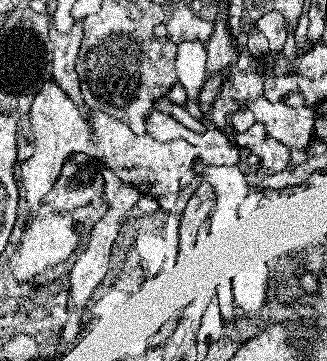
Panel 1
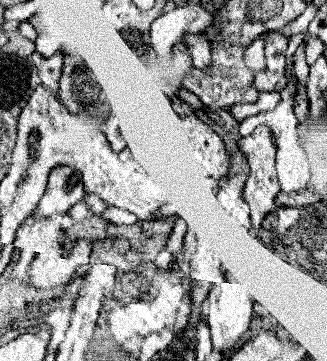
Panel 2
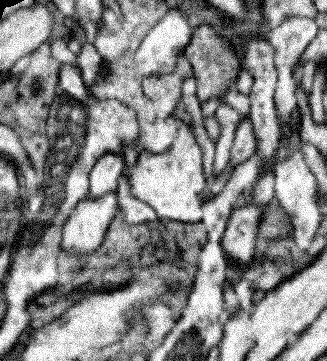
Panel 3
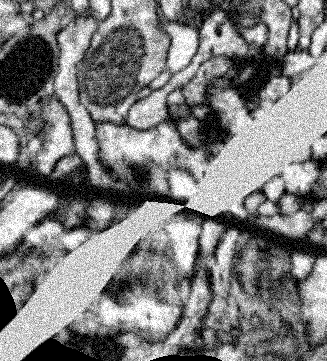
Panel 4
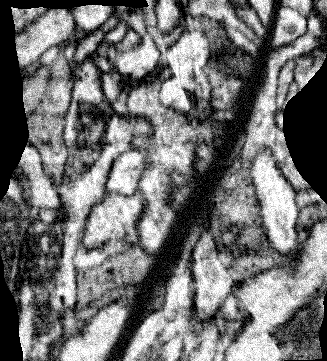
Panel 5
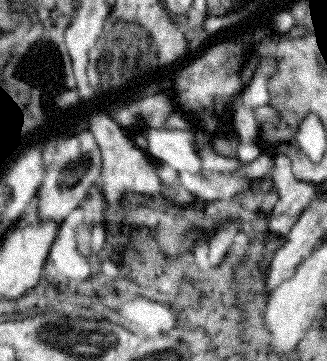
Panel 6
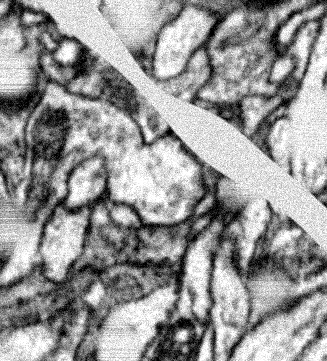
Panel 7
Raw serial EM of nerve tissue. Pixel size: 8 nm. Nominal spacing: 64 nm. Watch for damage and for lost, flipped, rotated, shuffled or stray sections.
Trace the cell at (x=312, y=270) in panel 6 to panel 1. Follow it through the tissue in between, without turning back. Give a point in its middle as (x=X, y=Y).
(x=309, y=282)

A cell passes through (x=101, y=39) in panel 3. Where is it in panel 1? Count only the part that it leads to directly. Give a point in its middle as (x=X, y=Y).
(x=88, y=3)

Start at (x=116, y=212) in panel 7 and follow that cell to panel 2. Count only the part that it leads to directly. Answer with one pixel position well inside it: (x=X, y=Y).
(x=119, y=217)

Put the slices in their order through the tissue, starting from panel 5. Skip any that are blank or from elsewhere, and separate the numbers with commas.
5, 3, 7, 2, 1, 4, 6

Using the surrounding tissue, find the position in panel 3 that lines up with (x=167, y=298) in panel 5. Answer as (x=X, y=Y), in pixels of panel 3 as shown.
(x=190, y=311)

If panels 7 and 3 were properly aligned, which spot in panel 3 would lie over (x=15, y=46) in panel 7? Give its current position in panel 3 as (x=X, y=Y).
(x=37, y=40)

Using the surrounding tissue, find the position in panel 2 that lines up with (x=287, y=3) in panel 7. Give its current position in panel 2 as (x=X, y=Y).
(x=253, y=24)

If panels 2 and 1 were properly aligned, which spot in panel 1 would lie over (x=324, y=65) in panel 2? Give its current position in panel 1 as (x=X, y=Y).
(x=324, y=48)

